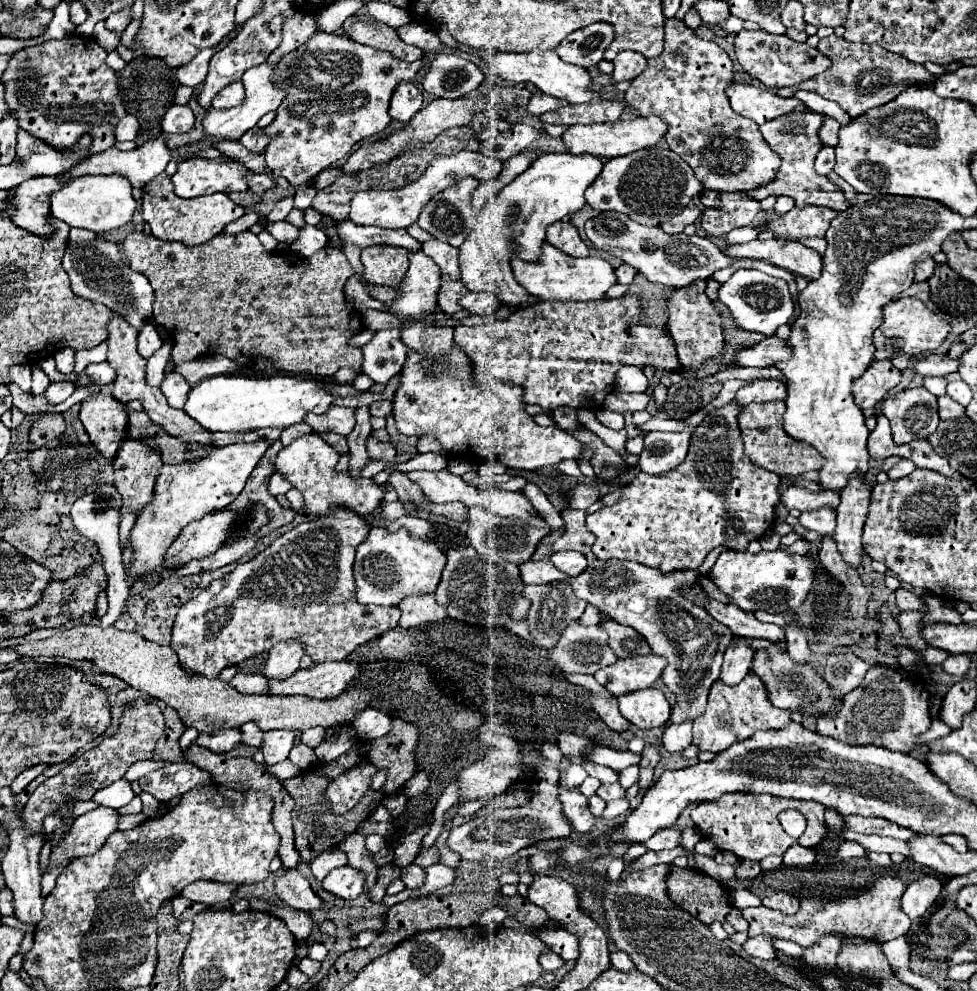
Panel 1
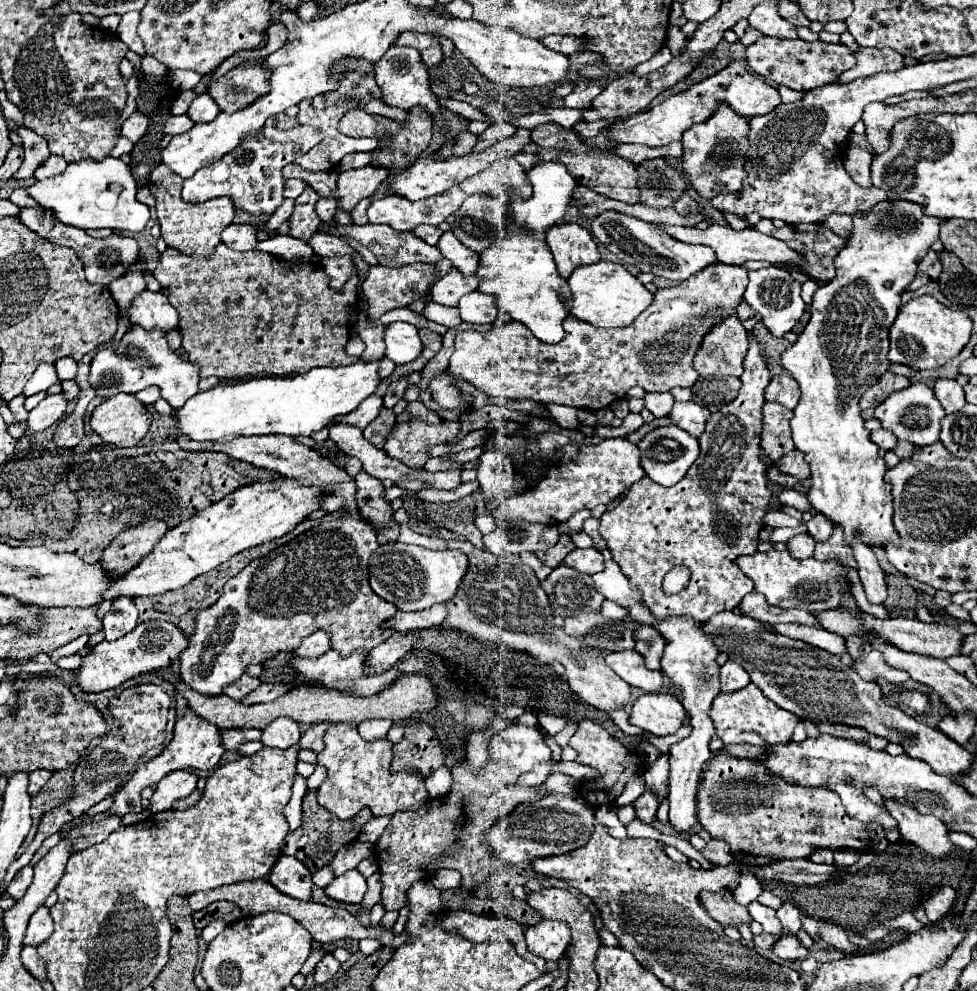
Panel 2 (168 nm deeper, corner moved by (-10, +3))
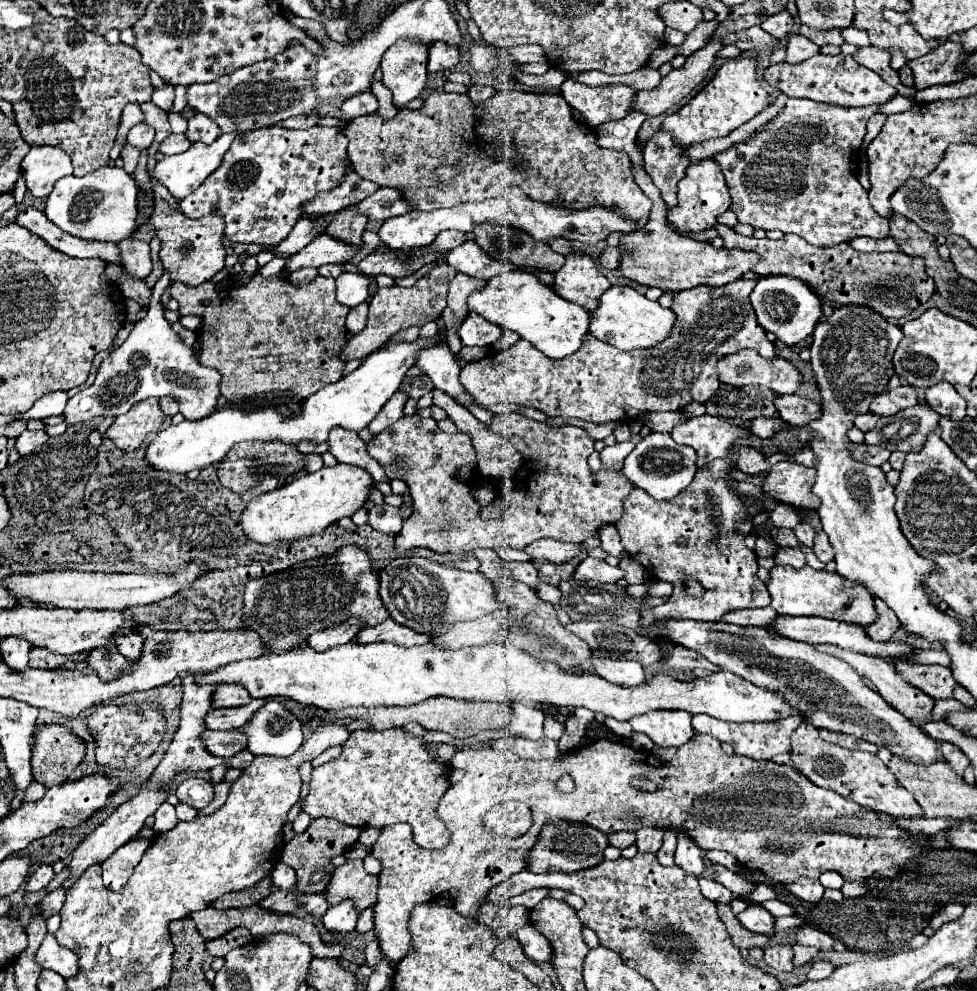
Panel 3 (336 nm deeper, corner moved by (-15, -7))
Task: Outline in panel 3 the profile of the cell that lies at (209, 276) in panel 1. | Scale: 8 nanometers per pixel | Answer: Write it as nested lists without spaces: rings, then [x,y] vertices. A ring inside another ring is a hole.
[[[259,273],[241,287],[231,289],[225,293],[225,301],[221,301],[221,293],[217,291],[217,285],[207,281],[197,287],[187,287],[183,283],[171,285],[171,297],[179,303],[181,315],[199,315],[203,319],[199,343],[201,353],[199,361],[207,367],[215,367],[223,381],[221,381],[221,395],[229,401],[239,401],[247,397],[257,395],[291,395],[295,401],[305,401],[323,385],[339,381],[343,375],[345,363],[337,357],[339,349],[345,347],[345,317],[349,313],[349,307],[341,305],[335,299],[335,279],[327,277],[315,277],[309,285],[295,289],[289,281],[283,281],[281,277],[269,277],[263,279]],[[203,299],[209,299],[209,305],[203,305]]]

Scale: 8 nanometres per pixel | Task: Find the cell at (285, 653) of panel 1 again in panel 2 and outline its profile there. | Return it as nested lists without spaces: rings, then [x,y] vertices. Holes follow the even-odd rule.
[[[316,631],[302,639],[300,647],[292,653],[302,659],[316,659],[318,655],[324,655],[330,649],[330,635],[326,631]]]

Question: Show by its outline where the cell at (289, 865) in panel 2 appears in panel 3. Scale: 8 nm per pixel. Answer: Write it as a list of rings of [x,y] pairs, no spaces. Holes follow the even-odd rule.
[[[275,891],[275,893],[271,893],[269,897],[265,897],[261,903],[259,903],[259,907],[263,907],[263,909],[267,909],[267,911],[273,911],[273,913],[295,913],[297,909],[299,909],[299,905],[295,903],[295,895],[293,893],[289,893],[289,891]]]

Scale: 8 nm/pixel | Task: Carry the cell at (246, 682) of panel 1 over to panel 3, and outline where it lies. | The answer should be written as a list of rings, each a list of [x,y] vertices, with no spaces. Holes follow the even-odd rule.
[[[219,685],[213,691],[211,705],[215,707],[241,707],[251,701],[251,695],[241,685]]]

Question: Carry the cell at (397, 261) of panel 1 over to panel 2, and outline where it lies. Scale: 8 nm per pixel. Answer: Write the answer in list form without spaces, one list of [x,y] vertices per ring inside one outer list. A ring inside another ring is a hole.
[[[410,263],[404,267],[386,267],[386,265],[372,265],[368,271],[368,277],[362,283],[362,291],[368,299],[368,317],[378,319],[382,313],[396,309],[396,307],[406,307],[410,301],[418,297],[426,297],[428,285],[436,275],[436,267],[428,263]]]

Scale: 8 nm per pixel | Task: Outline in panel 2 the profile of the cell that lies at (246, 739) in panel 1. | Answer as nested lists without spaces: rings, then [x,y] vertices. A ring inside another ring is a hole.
[[[228,729],[228,731],[222,731],[222,743],[226,749],[238,749],[240,745],[244,743],[250,743],[250,741],[260,741],[260,729]]]

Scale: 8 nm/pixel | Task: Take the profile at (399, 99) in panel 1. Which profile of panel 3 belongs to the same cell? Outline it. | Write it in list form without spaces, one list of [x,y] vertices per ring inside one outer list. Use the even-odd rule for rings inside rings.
[[[395,41],[383,55],[383,85],[393,91],[393,105],[403,107],[425,87],[427,47],[421,41]]]

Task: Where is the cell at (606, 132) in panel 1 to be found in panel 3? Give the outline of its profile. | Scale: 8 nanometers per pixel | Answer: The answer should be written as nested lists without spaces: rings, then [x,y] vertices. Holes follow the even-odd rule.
[[[757,55],[725,61],[717,69],[715,77],[685,107],[681,107],[677,113],[665,119],[661,129],[671,131],[681,147],[729,135],[733,129],[751,121],[757,113],[761,113],[767,107],[769,93],[761,87],[755,75],[757,75]]]

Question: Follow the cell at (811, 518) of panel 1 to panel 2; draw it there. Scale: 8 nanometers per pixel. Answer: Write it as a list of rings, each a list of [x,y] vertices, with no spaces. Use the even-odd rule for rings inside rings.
[[[818,513],[806,523],[806,527],[808,527],[808,533],[816,541],[826,541],[834,531],[834,527],[830,527],[830,519],[826,519],[824,515],[818,515]]]

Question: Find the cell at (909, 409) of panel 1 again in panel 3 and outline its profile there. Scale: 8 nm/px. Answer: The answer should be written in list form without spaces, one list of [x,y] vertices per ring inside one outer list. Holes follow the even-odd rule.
[[[927,405],[909,407],[895,417],[879,417],[877,425],[865,433],[867,445],[883,445],[889,451],[919,451],[925,437],[939,425],[939,415]]]

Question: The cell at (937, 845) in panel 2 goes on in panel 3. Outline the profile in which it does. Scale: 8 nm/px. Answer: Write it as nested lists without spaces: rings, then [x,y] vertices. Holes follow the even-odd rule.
[[[803,721],[791,735],[789,755],[793,767],[799,769],[799,773],[803,773],[811,783],[823,789],[831,789],[847,799],[853,799],[859,805],[865,805],[879,813],[887,813],[891,817],[919,817],[921,813],[919,803],[913,799],[913,795],[899,781],[895,781],[893,773],[877,755],[865,751],[851,751],[827,743],[819,737],[819,731],[807,721]]]

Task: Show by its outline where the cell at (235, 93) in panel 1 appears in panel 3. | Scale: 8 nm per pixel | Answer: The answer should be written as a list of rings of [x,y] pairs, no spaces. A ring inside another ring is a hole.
[[[303,45],[289,47],[283,53],[279,53],[273,59],[243,67],[235,73],[229,73],[217,81],[203,83],[203,85],[189,85],[187,87],[187,105],[193,107],[197,113],[203,113],[211,117],[223,133],[233,133],[233,131],[251,131],[259,127],[271,127],[277,125],[293,115],[303,115],[309,113],[315,107],[315,89],[311,89],[311,77],[315,75],[315,55],[307,51]]]

